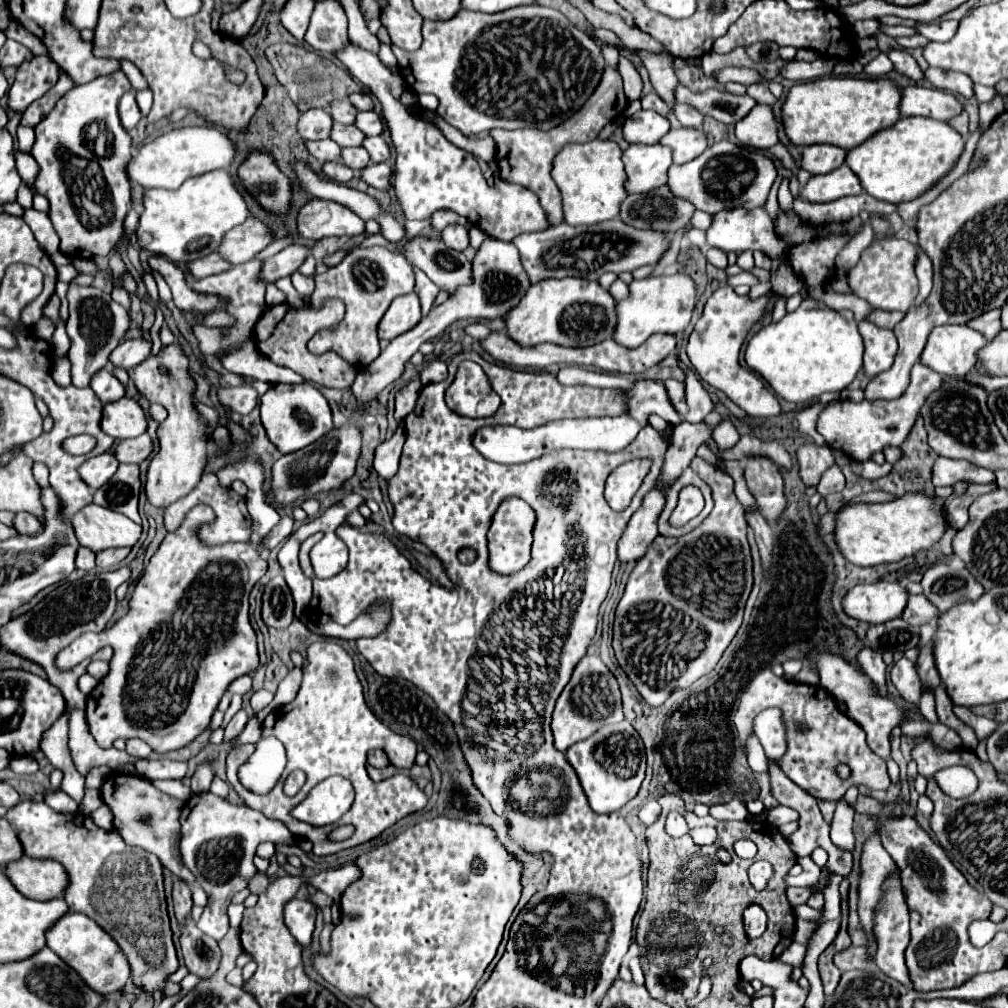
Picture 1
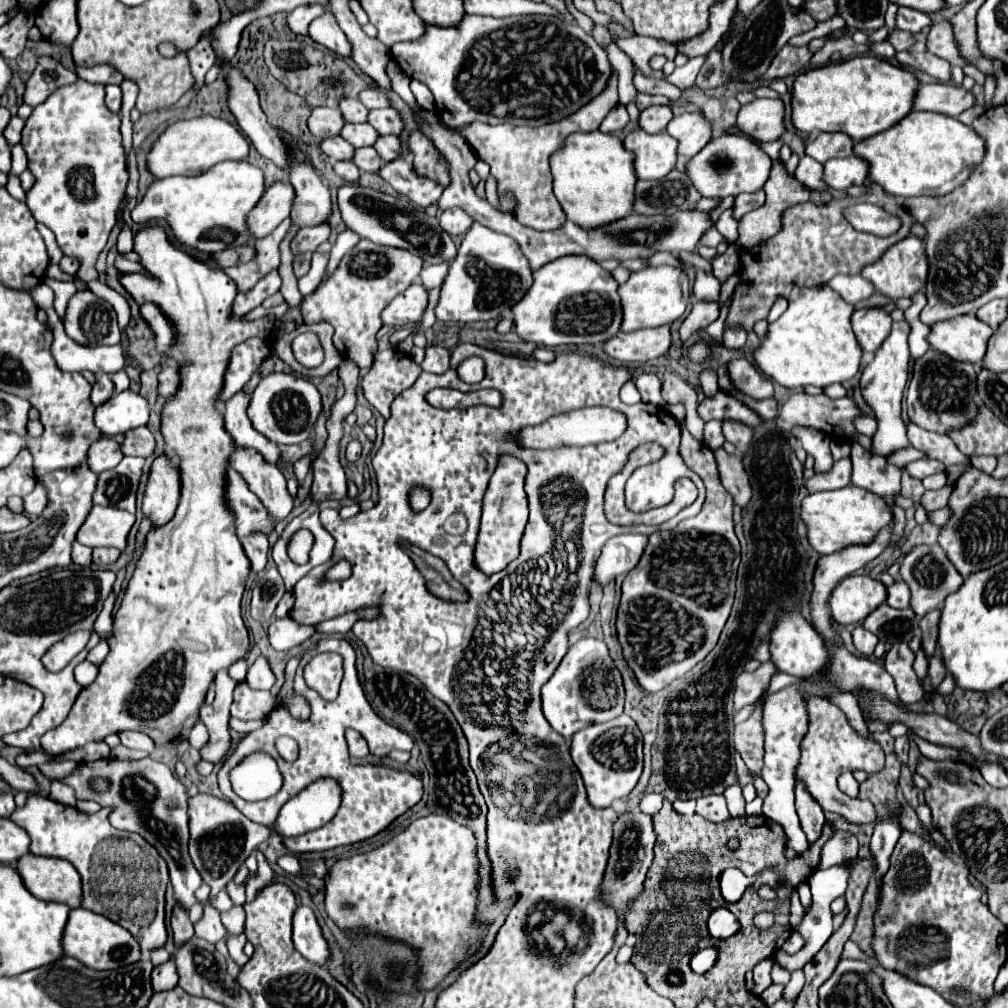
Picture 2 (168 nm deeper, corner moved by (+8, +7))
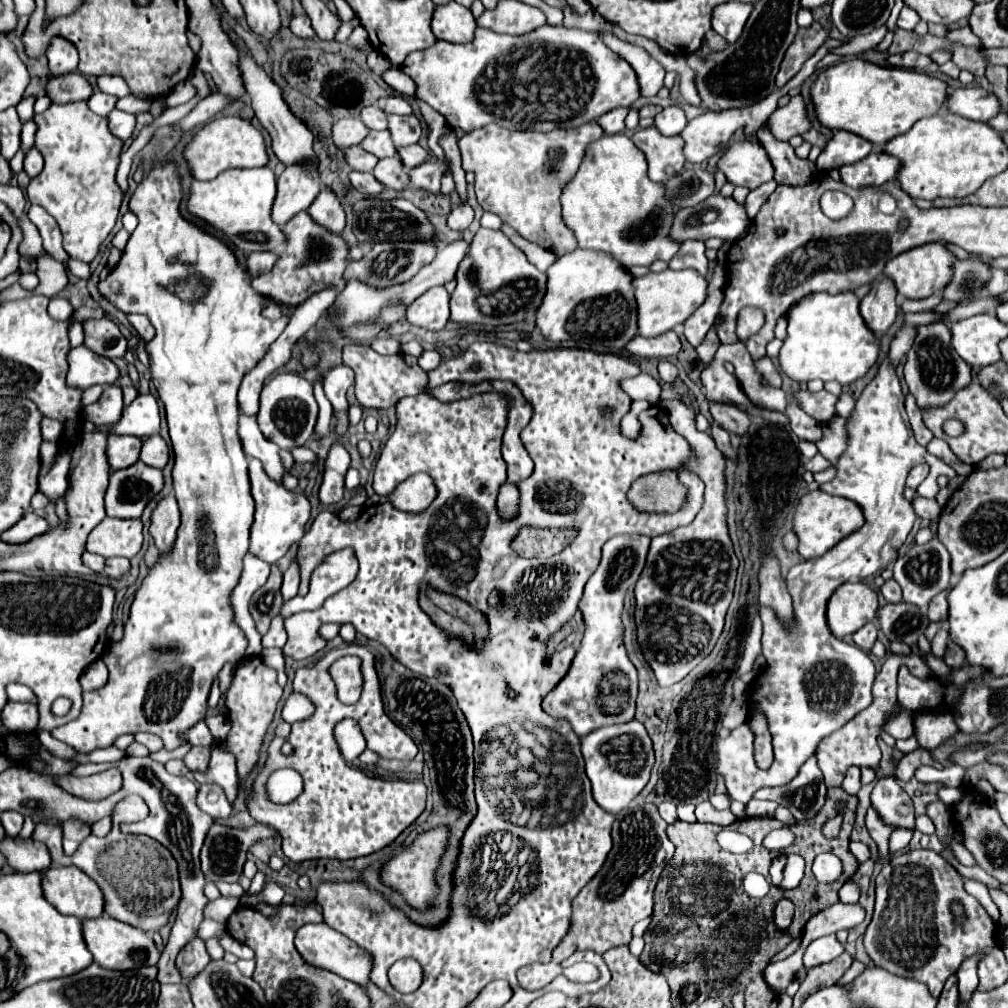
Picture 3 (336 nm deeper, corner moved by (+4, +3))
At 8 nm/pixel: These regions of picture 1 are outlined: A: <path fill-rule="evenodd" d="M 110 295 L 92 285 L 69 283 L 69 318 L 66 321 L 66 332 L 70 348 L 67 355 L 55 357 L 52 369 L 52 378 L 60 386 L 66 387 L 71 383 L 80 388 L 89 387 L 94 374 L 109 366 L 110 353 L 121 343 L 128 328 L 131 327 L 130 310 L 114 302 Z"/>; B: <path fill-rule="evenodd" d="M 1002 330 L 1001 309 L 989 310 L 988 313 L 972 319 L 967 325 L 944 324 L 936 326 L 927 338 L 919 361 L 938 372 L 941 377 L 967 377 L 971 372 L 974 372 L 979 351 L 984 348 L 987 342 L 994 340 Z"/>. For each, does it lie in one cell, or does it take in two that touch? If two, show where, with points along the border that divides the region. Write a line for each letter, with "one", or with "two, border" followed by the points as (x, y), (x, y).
A: two, border (67, 355), (66, 357), (71, 364), (71, 382)
B: two, border (966, 325), (977, 329), (987, 341)

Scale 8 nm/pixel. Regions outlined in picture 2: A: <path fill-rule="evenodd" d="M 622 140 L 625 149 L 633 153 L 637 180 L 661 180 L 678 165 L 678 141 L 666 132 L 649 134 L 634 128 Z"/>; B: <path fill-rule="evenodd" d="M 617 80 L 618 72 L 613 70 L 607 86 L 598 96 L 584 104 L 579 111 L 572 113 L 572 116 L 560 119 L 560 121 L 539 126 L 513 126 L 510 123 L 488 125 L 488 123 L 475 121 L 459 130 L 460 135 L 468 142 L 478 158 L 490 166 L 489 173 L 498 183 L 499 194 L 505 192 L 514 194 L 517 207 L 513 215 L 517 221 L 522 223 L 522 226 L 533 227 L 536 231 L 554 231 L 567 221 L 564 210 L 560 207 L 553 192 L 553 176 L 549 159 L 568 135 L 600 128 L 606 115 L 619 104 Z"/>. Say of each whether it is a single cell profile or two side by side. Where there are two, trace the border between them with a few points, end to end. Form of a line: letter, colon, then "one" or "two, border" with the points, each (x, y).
A: one
B: one

